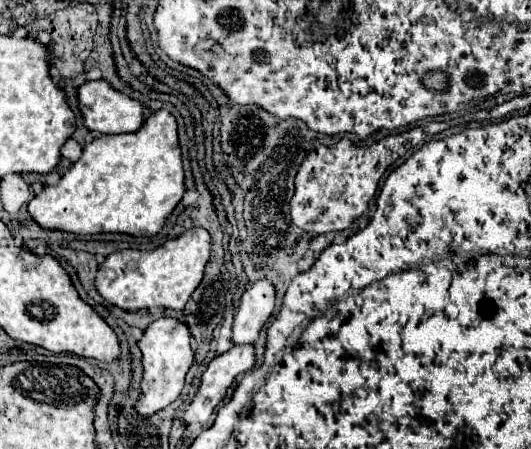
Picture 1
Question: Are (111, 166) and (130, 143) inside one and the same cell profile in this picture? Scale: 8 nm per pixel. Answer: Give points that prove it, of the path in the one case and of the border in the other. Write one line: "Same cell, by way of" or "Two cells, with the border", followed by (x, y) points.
Same cell, by way of (122, 153)

